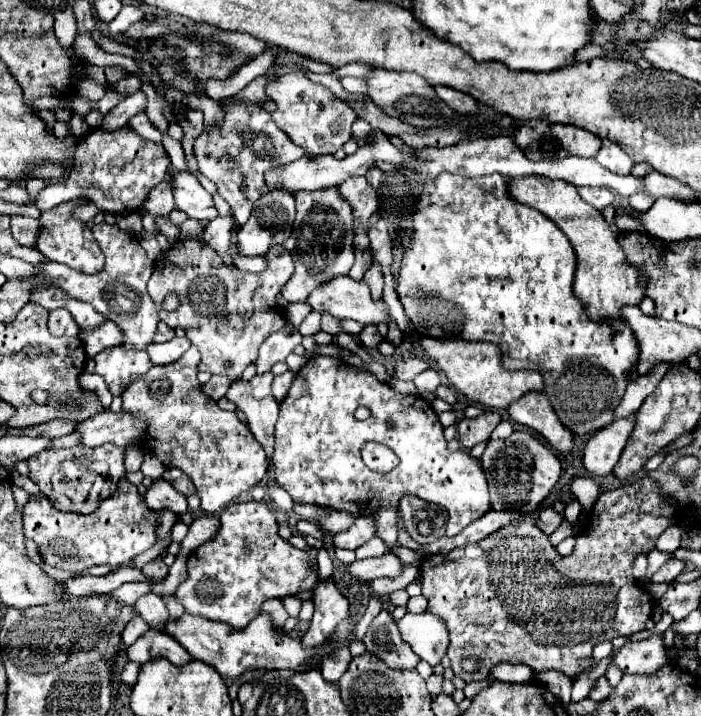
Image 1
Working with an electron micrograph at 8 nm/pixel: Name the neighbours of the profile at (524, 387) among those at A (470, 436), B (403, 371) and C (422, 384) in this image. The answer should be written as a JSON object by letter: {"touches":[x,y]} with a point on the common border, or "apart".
{"A":{"touches":[494,409]},"B":{"touches":[428,361]},"C":{"touches":[439,371]}}

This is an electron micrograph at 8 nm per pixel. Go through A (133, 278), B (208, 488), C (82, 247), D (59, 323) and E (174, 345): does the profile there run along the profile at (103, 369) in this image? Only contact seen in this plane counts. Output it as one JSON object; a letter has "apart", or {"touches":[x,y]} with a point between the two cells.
{"A":{"touches":[132,350]},"B":{"touches":[137,380]},"C":"apart","D":"apart","E":{"touches":[149,358]}}

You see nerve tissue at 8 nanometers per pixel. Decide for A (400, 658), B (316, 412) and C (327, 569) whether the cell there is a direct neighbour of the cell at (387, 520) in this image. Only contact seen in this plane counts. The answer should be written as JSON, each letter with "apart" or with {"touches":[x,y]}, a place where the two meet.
{"A":"apart","B":{"touches":[384,507]},"C":"apart"}

